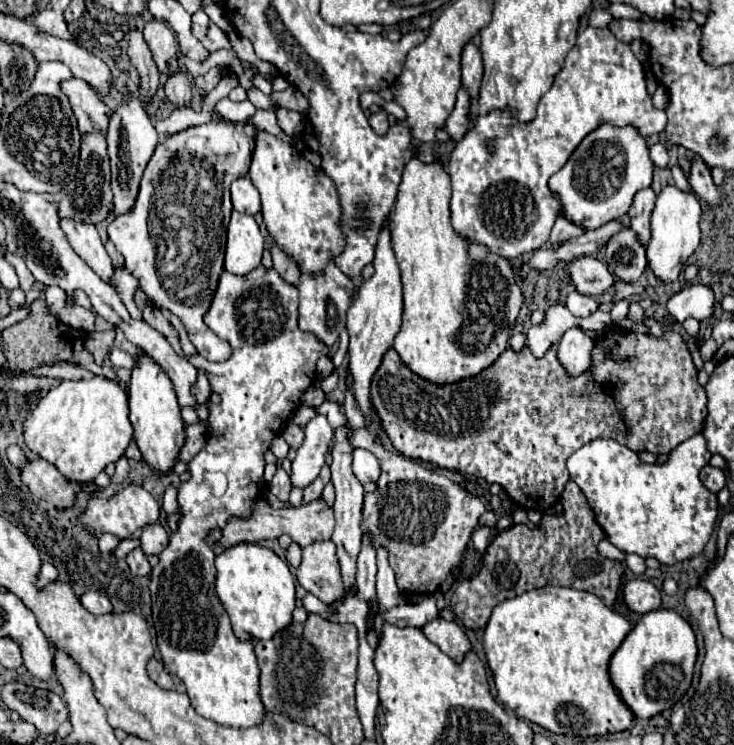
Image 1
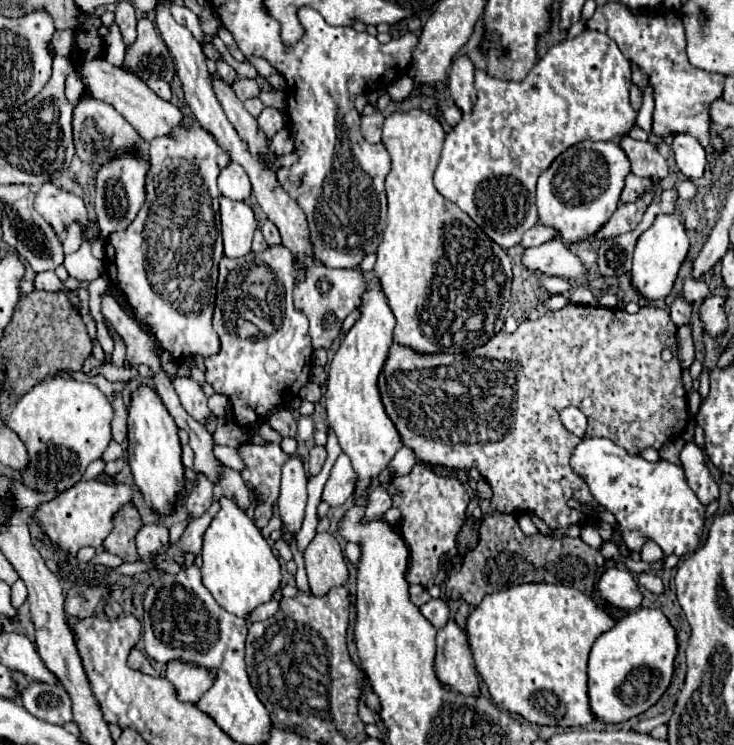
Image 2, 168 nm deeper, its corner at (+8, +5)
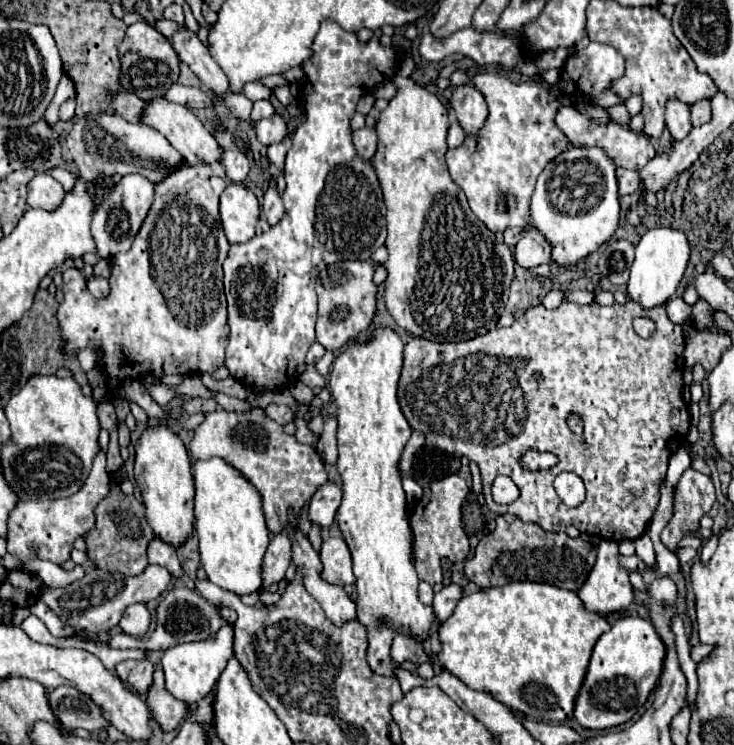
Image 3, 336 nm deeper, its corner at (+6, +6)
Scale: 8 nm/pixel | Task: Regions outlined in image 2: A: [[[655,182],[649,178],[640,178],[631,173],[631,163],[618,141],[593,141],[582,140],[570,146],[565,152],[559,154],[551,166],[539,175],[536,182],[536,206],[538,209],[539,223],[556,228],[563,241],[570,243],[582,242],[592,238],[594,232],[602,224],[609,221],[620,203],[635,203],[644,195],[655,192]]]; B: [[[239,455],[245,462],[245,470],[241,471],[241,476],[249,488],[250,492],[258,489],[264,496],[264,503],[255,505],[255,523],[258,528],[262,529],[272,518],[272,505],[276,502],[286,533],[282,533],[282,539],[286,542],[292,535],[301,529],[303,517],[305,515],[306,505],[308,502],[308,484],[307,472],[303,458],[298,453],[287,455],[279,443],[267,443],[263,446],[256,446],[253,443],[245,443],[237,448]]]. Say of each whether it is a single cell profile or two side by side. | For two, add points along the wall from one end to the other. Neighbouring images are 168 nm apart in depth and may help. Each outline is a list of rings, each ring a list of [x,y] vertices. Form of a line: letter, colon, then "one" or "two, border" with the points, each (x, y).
A: two, border (630, 172), (624, 178), (624, 185), (619, 197), (620, 202)
B: two, border (289, 455), (281, 466), (276, 501)

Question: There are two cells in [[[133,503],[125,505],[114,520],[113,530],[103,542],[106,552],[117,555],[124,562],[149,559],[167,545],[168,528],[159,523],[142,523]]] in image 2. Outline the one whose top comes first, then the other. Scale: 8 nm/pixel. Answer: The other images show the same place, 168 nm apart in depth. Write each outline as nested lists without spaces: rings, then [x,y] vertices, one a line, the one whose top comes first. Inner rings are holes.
[[[133,503],[125,505],[114,520],[113,530],[103,542],[106,552],[117,555],[124,562],[137,562],[140,560],[136,550],[135,538],[143,523],[141,516]]]
[[[143,523],[135,538],[140,559],[149,559],[161,547],[167,545],[169,539],[170,535],[166,526],[159,523]]]

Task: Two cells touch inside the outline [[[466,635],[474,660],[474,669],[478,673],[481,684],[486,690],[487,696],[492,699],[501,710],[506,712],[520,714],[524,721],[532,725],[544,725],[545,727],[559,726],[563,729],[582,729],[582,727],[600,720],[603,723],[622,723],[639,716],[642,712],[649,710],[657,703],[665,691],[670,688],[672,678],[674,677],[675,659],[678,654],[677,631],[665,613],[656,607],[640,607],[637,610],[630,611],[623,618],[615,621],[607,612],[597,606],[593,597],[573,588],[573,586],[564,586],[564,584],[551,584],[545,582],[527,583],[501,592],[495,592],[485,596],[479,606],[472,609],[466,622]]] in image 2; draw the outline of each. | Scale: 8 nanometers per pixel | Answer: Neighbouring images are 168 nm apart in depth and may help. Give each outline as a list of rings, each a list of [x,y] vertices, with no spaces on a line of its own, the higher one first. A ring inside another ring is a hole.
[[[545,582],[521,584],[485,596],[481,604],[472,609],[466,623],[467,628],[465,633],[474,660],[474,669],[476,669],[484,688],[485,684],[487,684],[489,692],[486,690],[486,694],[498,708],[506,710],[506,712],[520,714],[527,723],[544,725],[545,727],[559,726],[559,728],[563,729],[582,729],[582,727],[591,724],[591,722],[595,722],[596,717],[593,714],[588,696],[588,659],[591,653],[591,647],[593,647],[597,638],[604,632],[611,630],[615,626],[616,621],[607,612],[604,612],[602,608],[597,606],[593,597],[577,590],[577,588],[573,588],[573,586],[564,586],[564,584]]]
[[[640,607],[597,638],[588,659],[588,696],[596,720],[622,723],[657,703],[670,688],[678,654],[677,631],[656,607]]]

